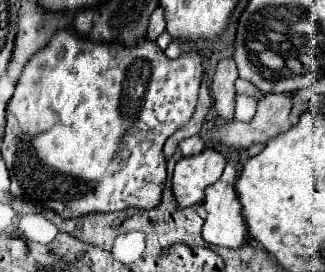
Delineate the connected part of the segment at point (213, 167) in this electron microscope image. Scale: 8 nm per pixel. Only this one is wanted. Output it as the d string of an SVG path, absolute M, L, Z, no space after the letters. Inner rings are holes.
M205 147L199 155L183 157L175 165L173 193L177 197L179 207L189 207L203 199L205 189L221 177L227 163L225 157L225 153L213 147Z

